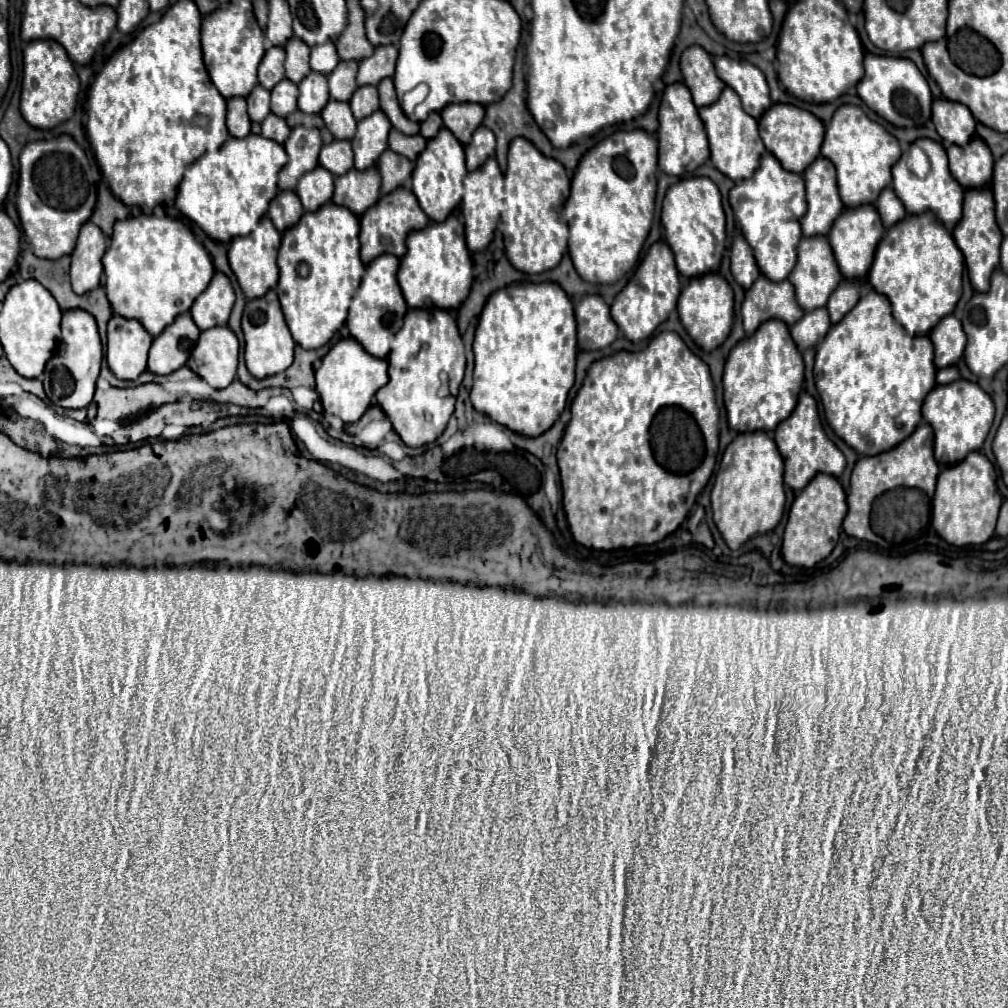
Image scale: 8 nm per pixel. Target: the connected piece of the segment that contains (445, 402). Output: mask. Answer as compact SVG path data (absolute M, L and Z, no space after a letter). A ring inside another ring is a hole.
M411 308L403 320L403 328L395 334L393 348L387 358L389 358L389 382L377 390L375 394L377 404L383 408L387 418L393 422L393 430L401 436L401 440L407 446L423 446L433 442L445 430L455 410L455 396L465 372L465 348L455 318L441 308L429 308L429 310ZM441 372L447 372L449 376L449 396L445 398L437 394L437 390L441 388Z

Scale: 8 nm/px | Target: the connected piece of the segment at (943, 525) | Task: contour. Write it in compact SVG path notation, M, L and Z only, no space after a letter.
M979 450L969 452L965 460L947 466L937 478L937 490L933 496L933 528L941 538L955 546L983 544L995 532L1001 502L1003 498L997 490L997 472L993 464Z

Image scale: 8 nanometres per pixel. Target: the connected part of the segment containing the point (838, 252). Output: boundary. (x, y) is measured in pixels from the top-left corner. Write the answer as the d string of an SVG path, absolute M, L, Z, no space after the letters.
M861 204L855 208L845 208L841 212L841 216L835 220L835 224L831 226L831 232L827 234L829 244L835 252L835 260L839 264L839 270L843 272L845 278L865 278L865 274L869 272L877 242L883 236L883 222L875 210L873 204Z

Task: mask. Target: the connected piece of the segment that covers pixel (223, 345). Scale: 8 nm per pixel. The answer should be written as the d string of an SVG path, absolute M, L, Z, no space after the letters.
M229 326L203 330L187 366L213 388L227 388L237 372L239 340Z

